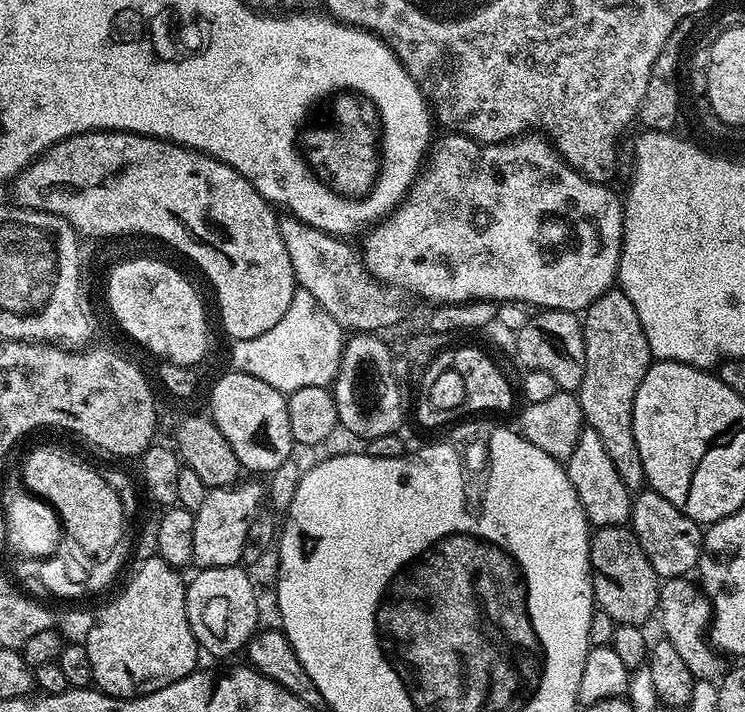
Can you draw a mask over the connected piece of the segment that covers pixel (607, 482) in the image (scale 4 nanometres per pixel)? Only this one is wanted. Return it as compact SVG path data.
M585 426L582 430L574 454L566 461L566 471L578 494L584 517L593 529L624 526L631 521L633 493L622 478L618 478L618 470L614 470L614 462L610 462L610 454L606 454L606 446L602 446L602 438L598 438L594 429Z

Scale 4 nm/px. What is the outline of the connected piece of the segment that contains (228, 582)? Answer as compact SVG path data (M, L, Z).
M231 564L221 568L201 568L195 574L197 576L186 584L186 614L190 630L203 651L205 648L212 656L232 656L239 648L241 651L258 631L256 623L260 620L260 608L256 605L256 588L244 566Z

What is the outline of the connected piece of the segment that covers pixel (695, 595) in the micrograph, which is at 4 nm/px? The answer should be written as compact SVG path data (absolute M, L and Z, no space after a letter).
M676 577L661 583L658 609L660 619L662 618L661 633L681 655L682 662L690 668L692 676L696 679L715 679L721 673L723 666L721 655L715 652L708 639L711 604L703 589L695 581L693 583L690 581L691 579L687 577Z

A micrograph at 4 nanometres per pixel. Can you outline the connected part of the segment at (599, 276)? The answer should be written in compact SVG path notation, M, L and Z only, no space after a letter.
M444 134L444 137L433 143L426 163L412 189L408 191L404 201L391 216L380 221L379 224L369 227L363 233L364 250L362 259L370 275L382 285L392 285L407 290L409 293L417 292L429 300L429 305L465 304L473 300L487 300L501 302L500 300L517 300L520 304L537 304L540 310L553 312L583 313L602 294L606 294L617 283L616 271L622 264L624 251L624 206L621 197L616 197L608 189L607 183L599 180L588 180L578 170L574 170L561 158L551 140L540 136L521 134L514 140L504 140L501 144L477 144L468 136L459 134Z

